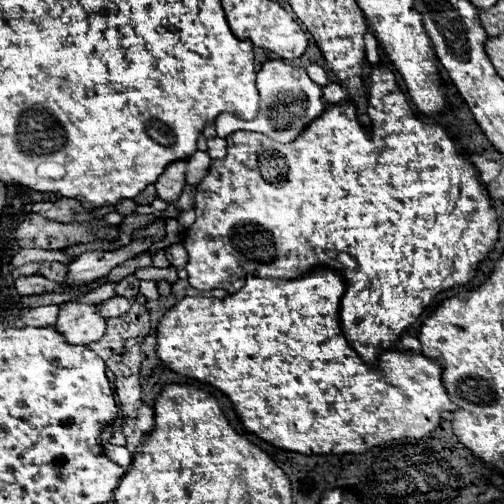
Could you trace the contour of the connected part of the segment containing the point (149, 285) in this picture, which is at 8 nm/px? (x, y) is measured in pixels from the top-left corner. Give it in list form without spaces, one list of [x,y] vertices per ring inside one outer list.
[[[142,280],[140,282],[140,294],[144,294],[148,300],[160,298],[160,292],[158,292],[158,286],[156,286],[154,280]]]

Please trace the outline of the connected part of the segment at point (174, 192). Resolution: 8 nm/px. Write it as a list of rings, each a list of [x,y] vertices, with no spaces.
[[[176,160],[170,164],[170,168],[164,170],[164,174],[156,180],[156,192],[166,202],[174,202],[182,188],[186,186],[186,166],[188,160]]]

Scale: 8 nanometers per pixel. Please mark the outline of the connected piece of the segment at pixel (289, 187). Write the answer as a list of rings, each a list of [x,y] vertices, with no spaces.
[[[376,64],[372,66],[368,78],[366,78],[366,90],[368,90],[368,116],[370,126],[362,126],[356,114],[356,106],[350,102],[344,104],[326,104],[326,110],[304,128],[304,132],[288,142],[274,142],[272,138],[264,134],[252,134],[252,132],[234,132],[228,136],[228,156],[224,160],[212,160],[208,174],[204,180],[196,186],[196,222],[188,228],[184,248],[188,250],[188,282],[196,290],[212,290],[212,288],[224,288],[228,292],[236,292],[242,286],[242,280],[246,276],[258,276],[258,278],[296,278],[300,274],[310,272],[316,266],[328,266],[338,272],[342,272],[348,290],[342,298],[340,308],[340,324],[342,330],[350,342],[350,346],[368,362],[374,364],[378,358],[378,352],[384,348],[392,348],[400,334],[416,322],[416,318],[422,314],[422,310],[440,294],[442,290],[466,284],[478,266],[480,260],[488,256],[488,252],[494,248],[494,242],[498,238],[498,218],[496,208],[492,206],[492,198],[480,180],[480,172],[470,162],[470,158],[456,146],[456,140],[448,134],[446,126],[436,122],[426,122],[422,114],[418,114],[406,94],[400,90],[398,82],[394,82],[394,72],[384,66]]]

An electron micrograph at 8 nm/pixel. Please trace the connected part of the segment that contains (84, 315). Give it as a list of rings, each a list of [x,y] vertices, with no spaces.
[[[66,302],[60,306],[56,330],[62,332],[70,344],[90,344],[104,336],[106,318],[100,316],[98,304]]]

